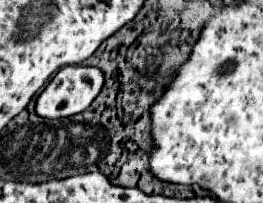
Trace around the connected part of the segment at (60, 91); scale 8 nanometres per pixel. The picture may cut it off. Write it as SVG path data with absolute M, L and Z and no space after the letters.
M63 67L37 97L35 111L47 119L77 115L91 105L91 101L103 89L103 83L105 75L97 67Z

